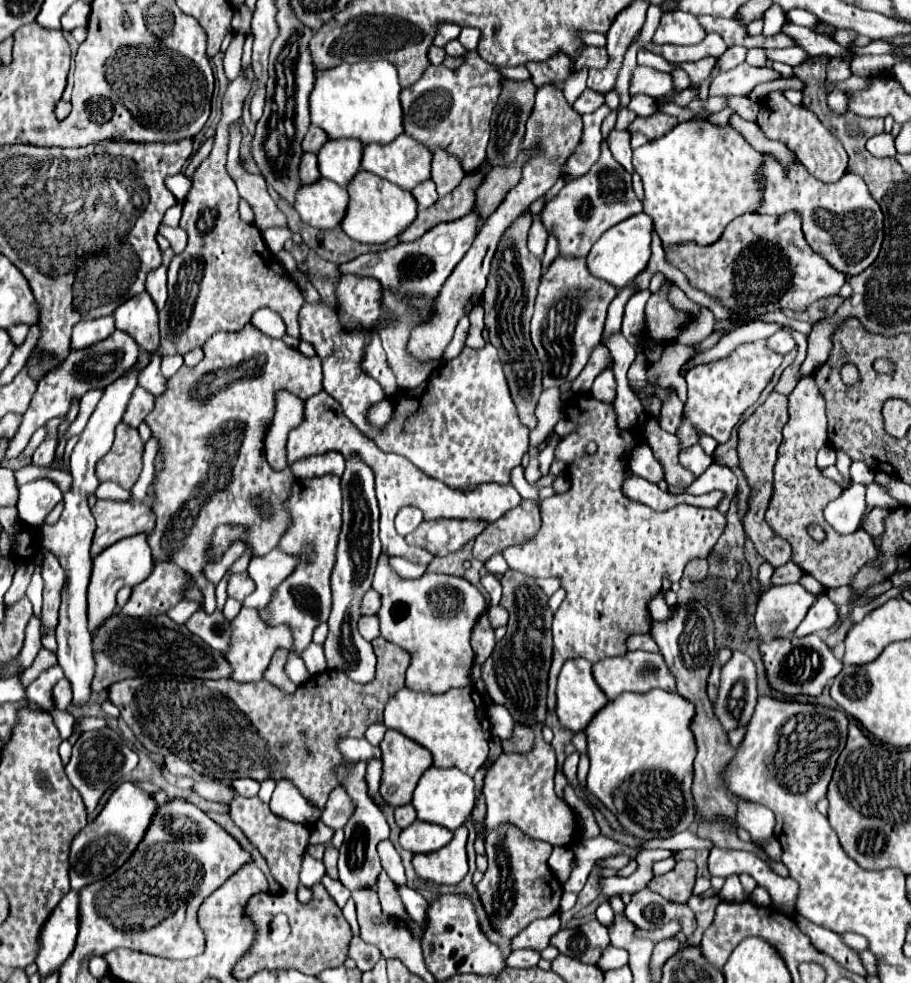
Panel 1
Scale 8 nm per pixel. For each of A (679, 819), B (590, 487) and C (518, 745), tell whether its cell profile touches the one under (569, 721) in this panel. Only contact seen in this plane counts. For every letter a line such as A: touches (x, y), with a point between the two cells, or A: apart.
A: touches (594, 715)
B: touches (557, 676)
C: apart

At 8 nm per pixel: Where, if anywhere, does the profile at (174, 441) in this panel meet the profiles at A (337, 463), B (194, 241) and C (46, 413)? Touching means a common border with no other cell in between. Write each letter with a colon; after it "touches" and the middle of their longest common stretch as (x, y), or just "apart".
A: touches (292, 472)
B: touches (227, 332)
C: apart

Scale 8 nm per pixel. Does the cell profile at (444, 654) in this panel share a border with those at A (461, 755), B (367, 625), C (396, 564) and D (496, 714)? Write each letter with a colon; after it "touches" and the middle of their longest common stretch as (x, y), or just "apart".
A: touches (435, 693)
B: touches (378, 624)
C: touches (400, 576)
D: apart

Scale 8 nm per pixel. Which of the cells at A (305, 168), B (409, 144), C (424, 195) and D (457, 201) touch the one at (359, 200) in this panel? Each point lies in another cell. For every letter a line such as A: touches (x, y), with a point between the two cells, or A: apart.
A: apart
B: touches (386, 179)
C: touches (414, 199)
D: touches (409, 224)

